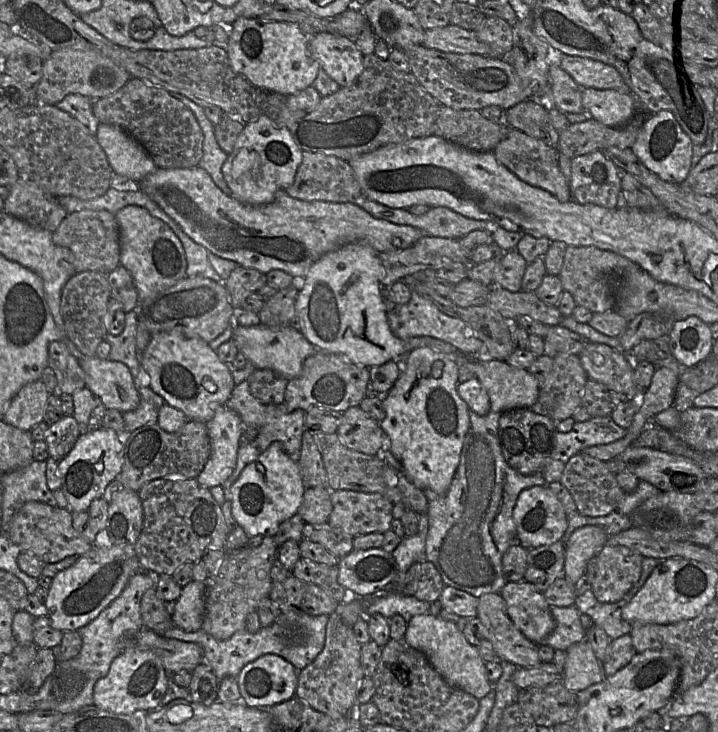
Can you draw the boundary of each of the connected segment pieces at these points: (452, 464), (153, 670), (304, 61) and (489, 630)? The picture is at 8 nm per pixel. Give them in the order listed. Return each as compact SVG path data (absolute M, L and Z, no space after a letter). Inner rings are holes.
M427 346L415 348L407 354L407 357L402 366L401 374L397 379L396 383L394 384L394 386L386 395L383 395L382 403L383 403L384 410L386 412L386 416L379 424L390 440L391 452L393 453L394 457L398 460L398 462L401 464L402 473L404 473L407 476L407 478L417 488L419 488L422 491L431 490L436 494L443 495L448 491L451 485L451 482L459 465L463 442L470 428L470 408L465 403L465 401L460 397L457 391L457 386L459 384L458 371L461 364L467 363L472 359L476 359L476 358L488 358L488 357L484 355L462 356L462 355L445 354L445 353L438 352Z
M125 649L115 657L106 676L98 679L93 690L93 705L116 714L159 708L168 685L160 657L150 650Z
M239 17L230 25L227 54L233 69L250 84L267 92L288 96L311 85L320 69L309 48L309 37L295 23Z
M487 593L478 599L477 617L483 625L483 637L492 643L499 659L517 667L540 666L539 645L515 627L500 593Z

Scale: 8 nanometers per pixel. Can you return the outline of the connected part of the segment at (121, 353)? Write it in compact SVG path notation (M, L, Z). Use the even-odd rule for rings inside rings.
M138 305L125 315L125 326L119 335L107 333L105 341L110 345L108 359L125 364L135 379L139 373L139 357L136 352L136 327L138 323Z

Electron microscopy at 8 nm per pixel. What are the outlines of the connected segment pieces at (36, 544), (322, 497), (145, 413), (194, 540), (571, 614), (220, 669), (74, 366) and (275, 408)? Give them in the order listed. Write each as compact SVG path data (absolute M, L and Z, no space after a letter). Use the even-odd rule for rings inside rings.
M30 501L25 503L13 516L9 528L8 538L17 544L22 551L28 551L45 564L51 564L61 561L68 556L82 556L94 548L94 543L89 542L79 532L77 532L72 523L72 513L69 509L52 507L43 502Z
M306 487L298 514L305 523L328 522L332 512L331 490L328 487Z
M150 387L138 388L140 403L131 411L123 412L126 432L132 432L146 424L155 424L158 412L166 401Z
M156 479L144 484L138 495L143 507L143 528L133 551L143 572L173 576L183 564L201 560L206 549L224 549L227 536L221 506L196 479Z
M551 606L556 627L540 645L551 646L554 650L567 651L572 645L585 641L586 630L581 623L581 612L576 606Z
M300 611L281 612L271 626L262 627L256 633L246 629L234 633L227 640L217 640L204 630L186 632L175 625L169 626L161 636L184 642L195 642L203 648L203 662L210 666L218 682L225 677L237 678L249 663L266 654L274 654L290 662L298 671L315 660L325 645L327 615L311 616Z
M53 341L49 344L48 366L55 373L60 393L72 395L86 387L84 370L63 342Z
M243 380L239 384L235 385L231 397L225 405L238 413L244 426L255 427L257 429L257 448L260 453L265 451L271 443L279 441L282 443L285 452L294 461L298 462L302 435L305 431L304 421L306 411L303 409L296 409L288 412L284 403L279 405L261 403L251 394L247 380Z

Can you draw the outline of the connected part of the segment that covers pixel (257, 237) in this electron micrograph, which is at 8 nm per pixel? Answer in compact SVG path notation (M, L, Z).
M199 166L157 167L135 186L155 201L196 243L220 258L264 274L279 269L295 278L305 278L310 267L323 255L344 245L364 242L378 253L392 252L408 248L428 235L409 225L376 218L355 203L298 200L284 190L278 191L270 203L245 204L226 195Z

